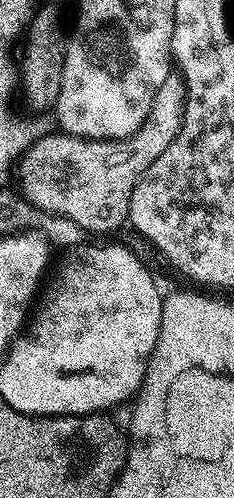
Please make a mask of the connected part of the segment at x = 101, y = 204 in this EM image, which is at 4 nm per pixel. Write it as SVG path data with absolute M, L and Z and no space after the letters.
M172 72L165 76L165 84L157 88L157 96L153 96L153 104L149 108L149 116L137 128L135 134L127 138L96 138L88 140L78 138L72 134L54 132L44 133L36 138L35 143L23 155L17 166L17 178L19 174L19 186L23 197L29 200L37 208L41 208L50 214L65 216L73 220L85 232L95 234L109 234L117 229L122 222L130 219L129 204L133 200L133 188L145 176L149 164L173 144L177 132L181 132L181 124L185 116L185 104L187 103L187 81L182 73Z

